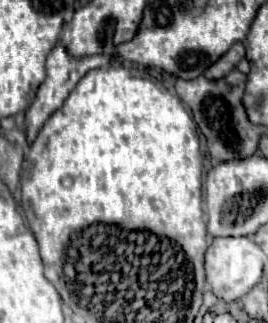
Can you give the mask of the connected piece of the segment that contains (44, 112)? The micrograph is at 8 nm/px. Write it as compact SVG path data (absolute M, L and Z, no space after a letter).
M58 42L48 58L46 58L46 80L42 82L42 86L38 88L38 94L36 94L36 100L32 102L32 106L28 108L26 112L26 134L28 134L28 142L32 142L38 134L38 130L42 128L42 124L64 104L66 96L76 88L76 84L80 82L80 78L92 70L92 68L98 68L102 64L102 58L96 58L96 56L84 56L84 58L72 58L68 54L68 50Z

